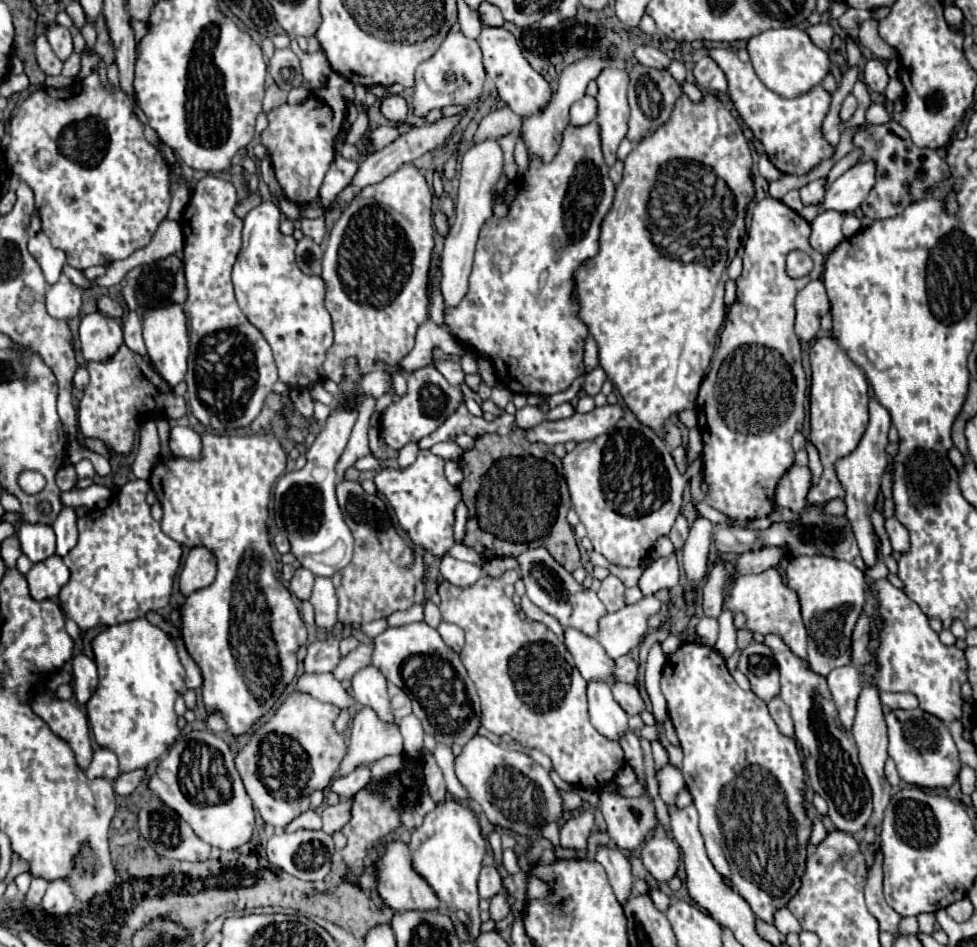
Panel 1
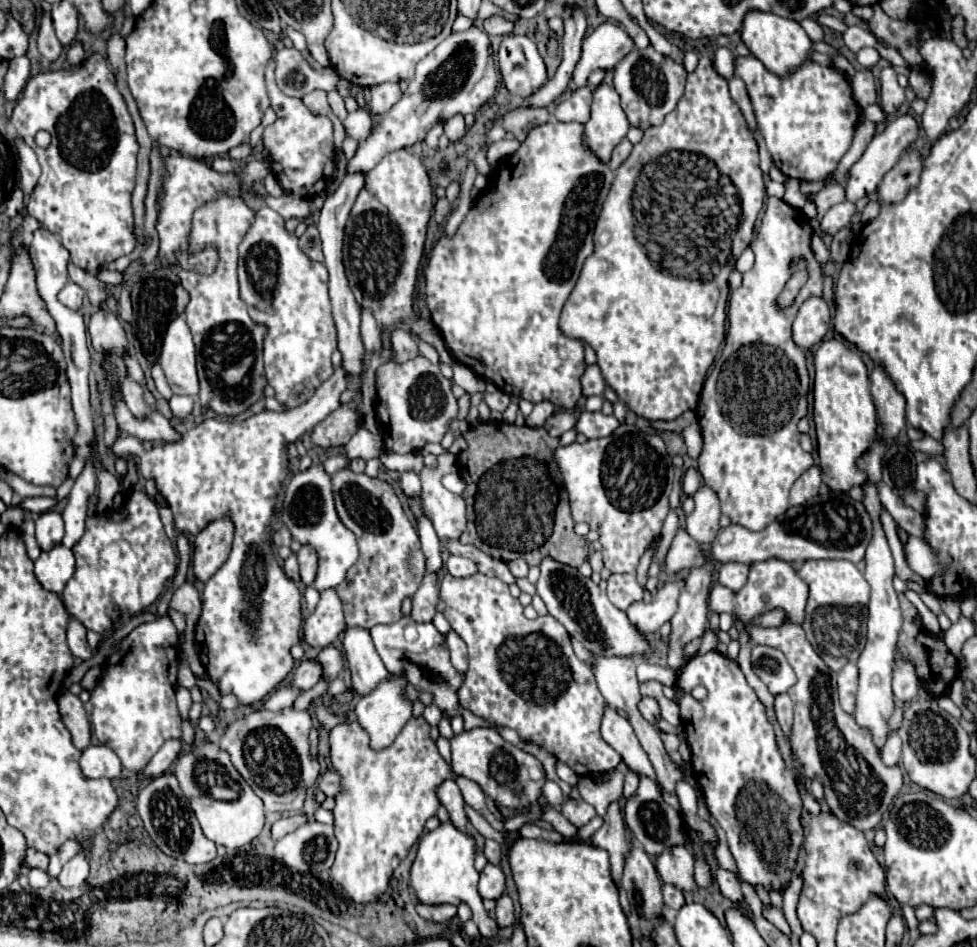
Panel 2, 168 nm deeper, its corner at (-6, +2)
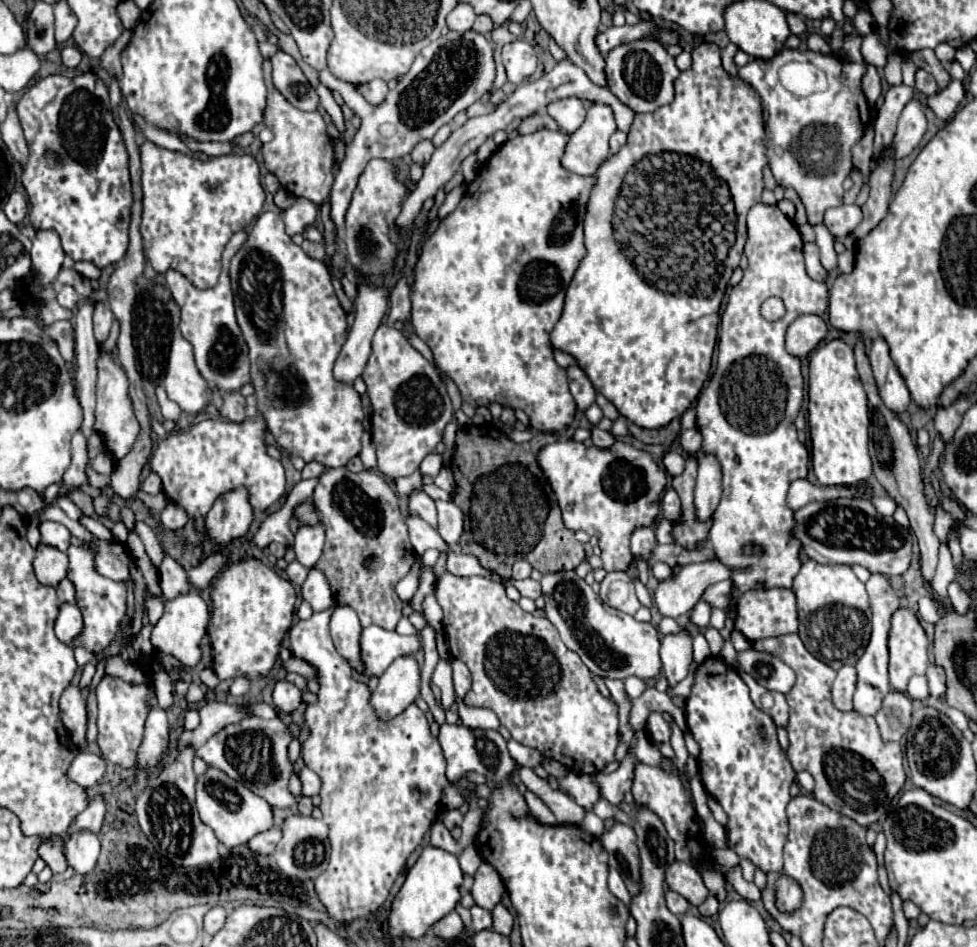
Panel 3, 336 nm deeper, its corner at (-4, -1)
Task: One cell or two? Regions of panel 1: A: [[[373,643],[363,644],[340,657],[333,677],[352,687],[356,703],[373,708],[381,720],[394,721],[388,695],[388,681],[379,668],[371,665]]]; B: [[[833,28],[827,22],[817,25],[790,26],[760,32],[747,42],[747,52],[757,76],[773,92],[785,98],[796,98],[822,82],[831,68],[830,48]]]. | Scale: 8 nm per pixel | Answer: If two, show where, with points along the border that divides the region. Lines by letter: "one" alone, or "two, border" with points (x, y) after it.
A: two, border (370, 665), (367, 664), (361, 667), (347, 682)
B: two, border (805, 27), (808, 37), (818, 47), (829, 53)

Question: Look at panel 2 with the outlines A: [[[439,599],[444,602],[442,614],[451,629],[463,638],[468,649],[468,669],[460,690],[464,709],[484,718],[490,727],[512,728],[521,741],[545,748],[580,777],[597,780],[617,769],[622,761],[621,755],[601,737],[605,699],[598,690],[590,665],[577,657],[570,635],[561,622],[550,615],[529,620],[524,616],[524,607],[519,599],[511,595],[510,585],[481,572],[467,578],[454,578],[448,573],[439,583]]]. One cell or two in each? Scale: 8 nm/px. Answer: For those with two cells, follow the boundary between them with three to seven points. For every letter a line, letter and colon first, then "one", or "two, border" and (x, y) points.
A: one

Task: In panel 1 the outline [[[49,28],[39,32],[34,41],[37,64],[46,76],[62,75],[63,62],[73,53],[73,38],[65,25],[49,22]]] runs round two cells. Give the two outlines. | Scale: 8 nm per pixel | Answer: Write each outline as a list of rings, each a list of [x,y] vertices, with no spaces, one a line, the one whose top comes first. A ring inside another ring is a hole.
[[[52,21],[49,23],[49,28],[44,28],[47,41],[49,41],[53,52],[57,55],[57,58],[65,62],[65,60],[69,58],[69,55],[74,51],[72,34],[63,24],[55,24]]]
[[[41,31],[36,35],[34,53],[39,68],[45,72],[46,76],[62,75],[63,61],[59,60],[57,55],[55,55],[55,52],[53,52],[44,31]]]

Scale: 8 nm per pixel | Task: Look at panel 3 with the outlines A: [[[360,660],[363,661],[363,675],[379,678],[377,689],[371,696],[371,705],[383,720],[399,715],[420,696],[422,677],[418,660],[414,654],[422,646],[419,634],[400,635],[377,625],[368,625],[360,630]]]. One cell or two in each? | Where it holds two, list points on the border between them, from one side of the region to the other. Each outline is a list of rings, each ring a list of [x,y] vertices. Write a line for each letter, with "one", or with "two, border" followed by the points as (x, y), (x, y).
A: two, border (413, 655), (397, 656), (377, 677)

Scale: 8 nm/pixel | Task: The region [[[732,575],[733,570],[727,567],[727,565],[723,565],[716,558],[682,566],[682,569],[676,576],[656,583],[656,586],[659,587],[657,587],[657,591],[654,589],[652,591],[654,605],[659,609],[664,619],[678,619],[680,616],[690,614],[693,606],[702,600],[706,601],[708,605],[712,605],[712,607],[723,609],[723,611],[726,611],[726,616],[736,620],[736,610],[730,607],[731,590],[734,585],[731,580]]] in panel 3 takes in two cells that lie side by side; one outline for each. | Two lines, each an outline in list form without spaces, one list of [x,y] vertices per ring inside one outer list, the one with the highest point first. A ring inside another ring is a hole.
[[[716,558],[682,566],[682,569],[676,576],[656,583],[656,586],[659,587],[657,587],[657,591],[654,589],[652,591],[654,605],[659,609],[664,619],[678,619],[680,616],[686,616],[690,614],[693,606],[700,601],[700,597],[708,585],[713,585],[713,583],[718,583],[718,581],[731,580],[732,575],[733,570],[727,567],[727,565],[723,565]]]
[[[732,580],[718,581],[718,583],[708,585],[707,589],[704,589],[700,600],[706,601],[706,603],[712,605],[712,607],[723,609],[723,611],[726,611],[726,616],[732,620],[736,620],[736,610],[730,607],[733,585]]]

